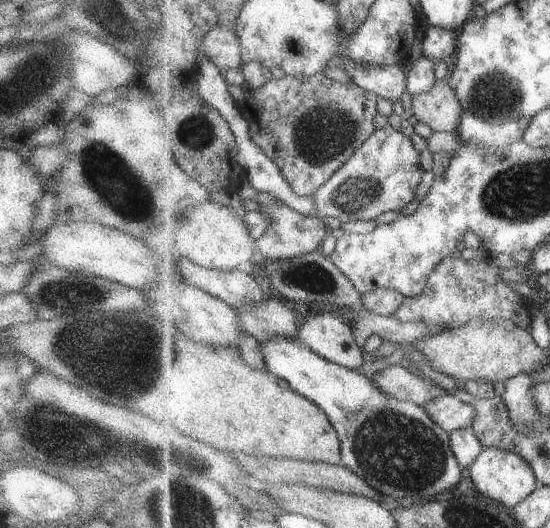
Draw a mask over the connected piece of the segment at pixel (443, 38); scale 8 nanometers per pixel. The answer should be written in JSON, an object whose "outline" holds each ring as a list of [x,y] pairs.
{"outline":[[[429,26],[426,34],[422,42],[424,56],[434,60],[434,63],[448,60],[454,52],[459,51],[460,35],[456,31]]]}

